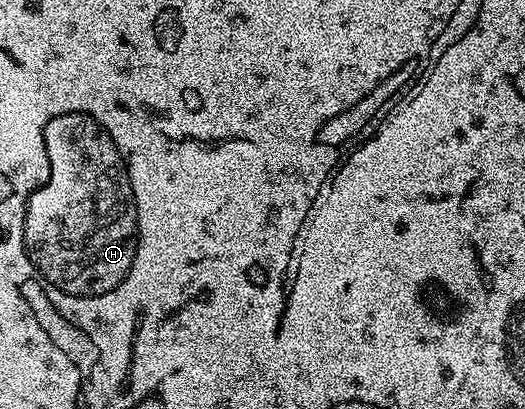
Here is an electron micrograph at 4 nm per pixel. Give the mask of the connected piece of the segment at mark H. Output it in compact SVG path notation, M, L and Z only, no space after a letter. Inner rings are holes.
M57 111L57 115L49 115L45 127L41 127L41 151L45 151L45 179L37 187L29 187L25 211L21 211L21 251L25 251L25 263L33 267L33 279L45 291L57 291L57 295L81 299L81 303L109 299L109 295L117 295L129 283L129 275L137 267L137 251L141 251L141 203L137 203L129 159L125 159L117 135L93 111ZM53 191L61 199L53 199Z

